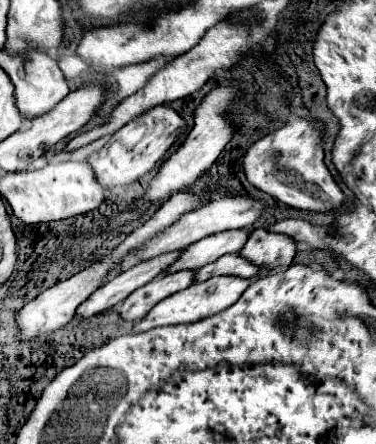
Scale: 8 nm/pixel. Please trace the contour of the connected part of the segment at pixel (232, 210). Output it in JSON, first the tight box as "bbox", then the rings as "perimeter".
{"bbox":[122,197,264,267],"perimeter":[[[222,197],[222,199],[212,199],[204,205],[200,205],[198,209],[182,215],[176,223],[172,223],[170,227],[166,227],[166,231],[160,231],[154,239],[148,239],[148,243],[144,243],[142,247],[138,247],[132,255],[130,255],[130,263],[122,263],[122,267],[130,267],[134,263],[142,263],[146,259],[152,259],[154,255],[162,255],[162,251],[180,251],[186,249],[188,245],[196,243],[202,237],[214,235],[214,233],[222,233],[222,231],[230,231],[230,229],[250,229],[252,223],[262,215],[264,205],[260,201],[254,201],[250,197]]]}

